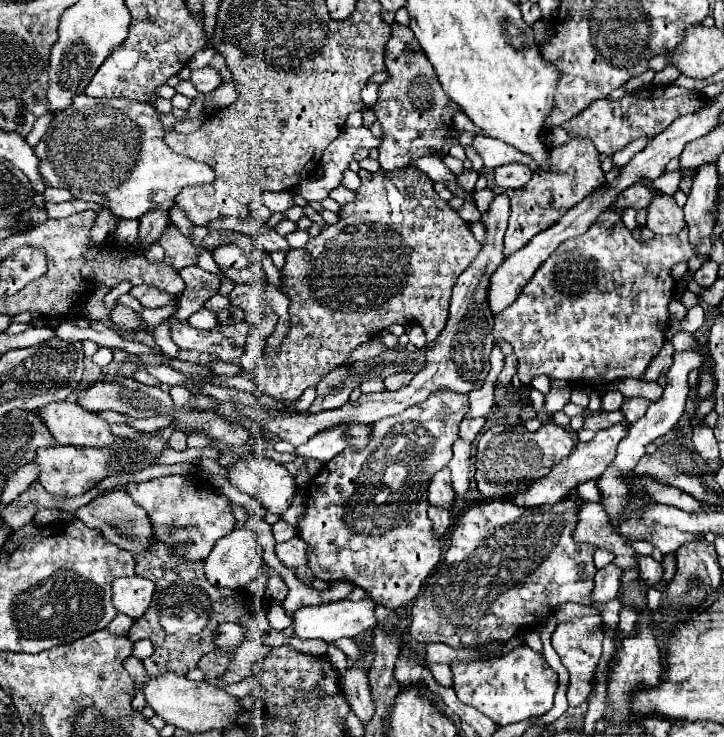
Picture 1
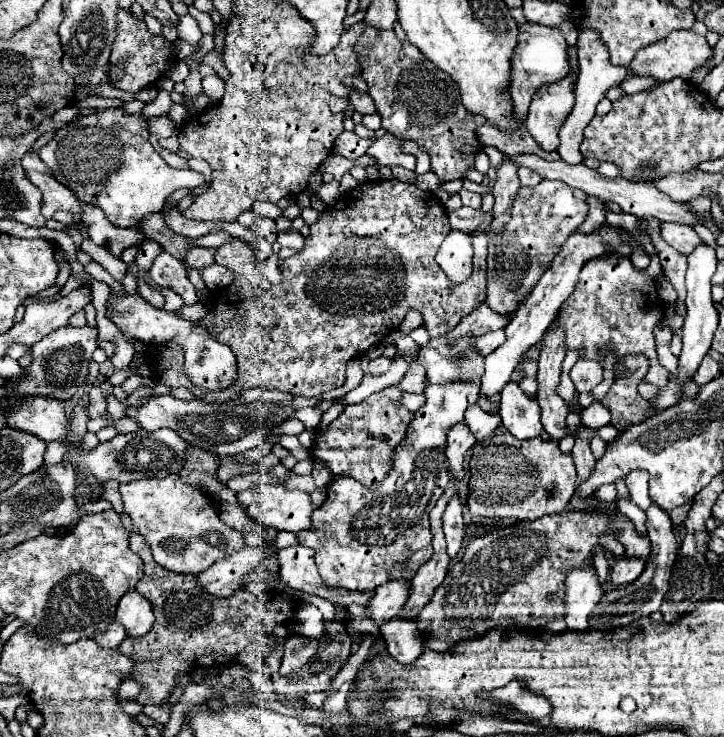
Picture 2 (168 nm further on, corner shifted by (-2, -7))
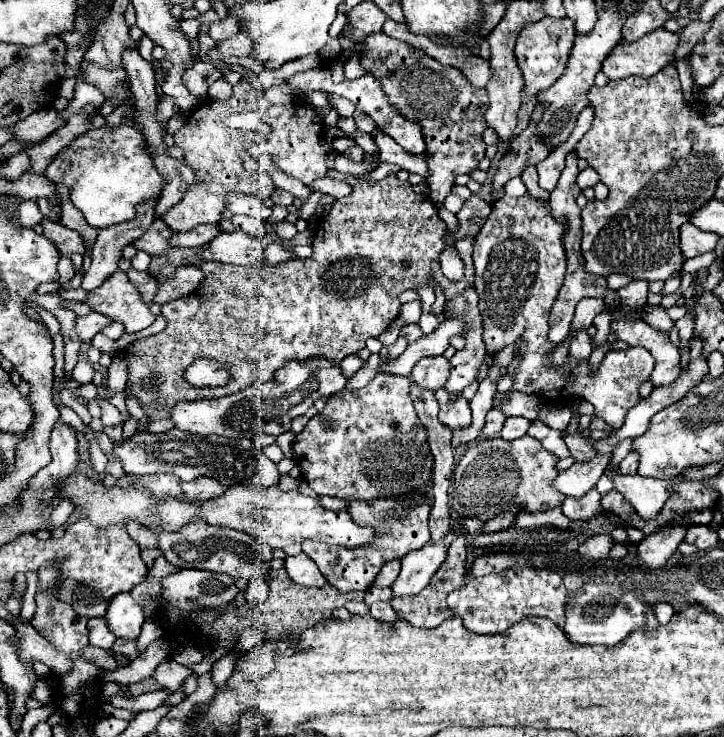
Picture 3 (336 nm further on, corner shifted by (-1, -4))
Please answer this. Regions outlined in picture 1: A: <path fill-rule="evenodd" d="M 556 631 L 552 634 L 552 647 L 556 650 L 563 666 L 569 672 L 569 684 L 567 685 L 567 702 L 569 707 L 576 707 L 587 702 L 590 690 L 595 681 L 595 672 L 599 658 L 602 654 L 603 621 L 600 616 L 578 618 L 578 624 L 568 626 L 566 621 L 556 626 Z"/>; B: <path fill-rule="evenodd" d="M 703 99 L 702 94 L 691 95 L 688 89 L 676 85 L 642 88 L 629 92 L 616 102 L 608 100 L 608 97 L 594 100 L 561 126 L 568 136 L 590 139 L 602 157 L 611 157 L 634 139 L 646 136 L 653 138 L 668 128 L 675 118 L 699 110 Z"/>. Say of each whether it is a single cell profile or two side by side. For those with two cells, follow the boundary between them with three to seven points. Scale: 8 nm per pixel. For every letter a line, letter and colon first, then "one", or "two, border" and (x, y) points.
A: one
B: one

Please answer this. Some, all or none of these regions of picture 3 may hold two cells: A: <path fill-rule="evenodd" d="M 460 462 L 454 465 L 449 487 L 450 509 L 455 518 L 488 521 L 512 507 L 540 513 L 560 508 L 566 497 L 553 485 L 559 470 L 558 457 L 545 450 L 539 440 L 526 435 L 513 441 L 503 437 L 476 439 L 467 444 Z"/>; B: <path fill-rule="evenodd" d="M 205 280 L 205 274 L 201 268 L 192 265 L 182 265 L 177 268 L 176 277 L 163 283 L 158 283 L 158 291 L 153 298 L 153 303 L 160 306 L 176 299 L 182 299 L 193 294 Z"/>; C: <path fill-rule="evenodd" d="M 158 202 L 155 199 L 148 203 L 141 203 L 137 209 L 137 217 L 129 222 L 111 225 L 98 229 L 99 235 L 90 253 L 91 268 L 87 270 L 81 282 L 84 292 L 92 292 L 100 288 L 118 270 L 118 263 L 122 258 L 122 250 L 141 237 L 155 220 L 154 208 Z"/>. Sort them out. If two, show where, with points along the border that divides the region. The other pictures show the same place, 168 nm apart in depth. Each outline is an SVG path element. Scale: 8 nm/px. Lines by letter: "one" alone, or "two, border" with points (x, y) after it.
A: one
B: one
C: one

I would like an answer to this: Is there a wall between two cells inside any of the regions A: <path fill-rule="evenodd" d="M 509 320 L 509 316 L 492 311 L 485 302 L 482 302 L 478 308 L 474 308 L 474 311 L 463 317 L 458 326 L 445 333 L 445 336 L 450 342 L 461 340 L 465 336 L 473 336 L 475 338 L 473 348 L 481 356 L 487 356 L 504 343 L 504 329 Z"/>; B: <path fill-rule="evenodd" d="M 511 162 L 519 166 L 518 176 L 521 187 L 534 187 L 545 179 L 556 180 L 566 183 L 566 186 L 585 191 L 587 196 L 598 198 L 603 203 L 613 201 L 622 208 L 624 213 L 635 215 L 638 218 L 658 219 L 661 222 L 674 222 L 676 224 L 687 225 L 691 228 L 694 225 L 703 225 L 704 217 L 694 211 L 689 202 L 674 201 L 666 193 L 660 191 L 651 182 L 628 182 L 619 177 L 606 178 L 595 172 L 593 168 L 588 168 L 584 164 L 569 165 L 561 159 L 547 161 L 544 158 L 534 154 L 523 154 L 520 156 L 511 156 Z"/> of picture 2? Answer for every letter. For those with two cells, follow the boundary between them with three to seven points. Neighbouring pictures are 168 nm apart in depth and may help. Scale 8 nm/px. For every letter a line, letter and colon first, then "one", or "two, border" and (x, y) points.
A: two, border (503, 329), (491, 330), (475, 338)
B: two, border (519, 167), (527, 166), (545, 178)

